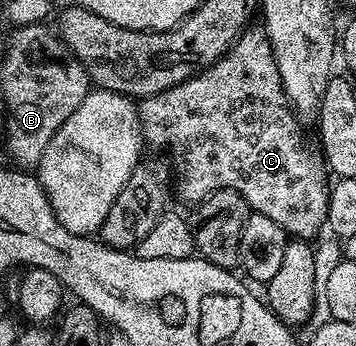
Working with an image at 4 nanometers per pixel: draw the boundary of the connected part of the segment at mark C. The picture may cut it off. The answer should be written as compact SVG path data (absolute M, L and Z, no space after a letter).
M247 27L211 68L205 68L160 94L145 97L137 105L140 135L149 147L151 144L170 152L174 159L172 188L177 199L179 196L184 203L197 206L216 190L236 190L251 212L272 218L276 226L286 231L287 237L310 242L319 235L317 232L321 228L327 227L331 191L331 185L326 184L328 169L321 155L306 145L302 137L303 125L294 115L280 82L270 40L261 27L254 27Z

